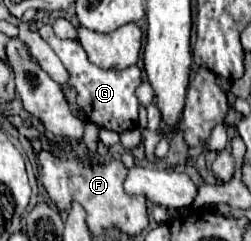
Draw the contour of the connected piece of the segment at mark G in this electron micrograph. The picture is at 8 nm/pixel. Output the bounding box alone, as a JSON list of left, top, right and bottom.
[38,25,140,133]

